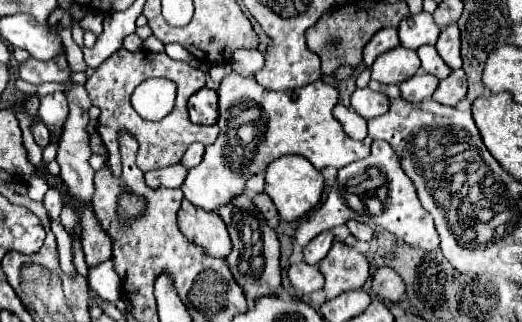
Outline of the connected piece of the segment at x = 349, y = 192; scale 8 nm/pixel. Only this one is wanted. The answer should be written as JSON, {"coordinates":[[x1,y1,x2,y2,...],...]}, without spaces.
{"coordinates":[[374,141,372,153,366,159,338,169,336,185,330,189,326,201,314,209,308,219,302,219,300,227,296,229,296,241,304,247,322,231,330,231,338,225,348,223,350,219,356,219,370,227,382,227,390,231,398,241,416,245,424,251,438,249,440,245,432,215,426,213,426,209,420,205,416,189,400,165,400,157,396,157,396,151,386,141]]}

